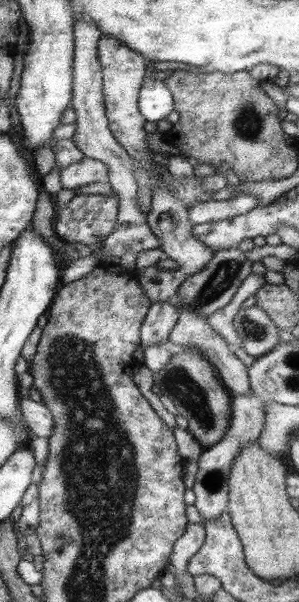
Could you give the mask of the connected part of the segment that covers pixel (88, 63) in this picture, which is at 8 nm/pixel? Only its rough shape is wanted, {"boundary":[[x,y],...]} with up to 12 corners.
{"boundary":[[74,22],[72,138],[108,167],[118,220],[146,224],[135,204],[135,162],[108,129],[98,26]]}

